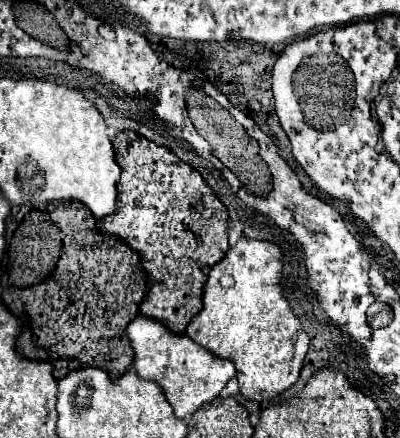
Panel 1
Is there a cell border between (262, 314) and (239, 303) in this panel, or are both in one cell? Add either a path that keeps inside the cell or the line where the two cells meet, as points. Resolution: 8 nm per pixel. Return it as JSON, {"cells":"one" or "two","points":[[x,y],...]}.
{"cells":"one","points":[[254,311]]}

